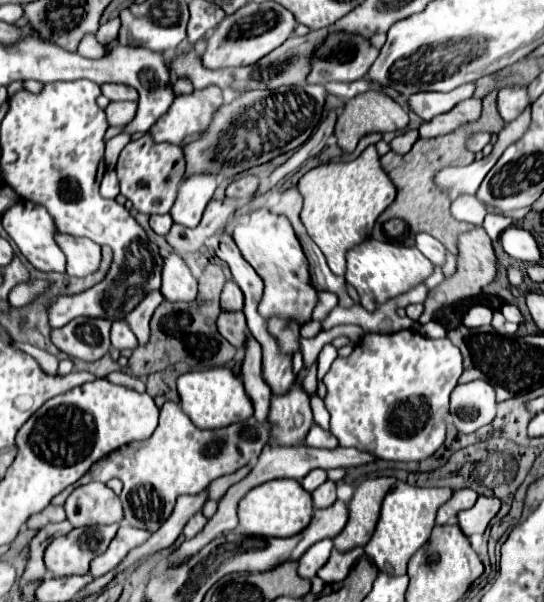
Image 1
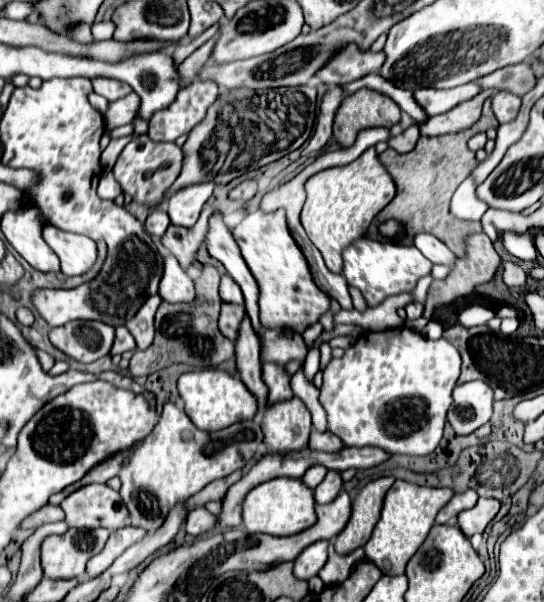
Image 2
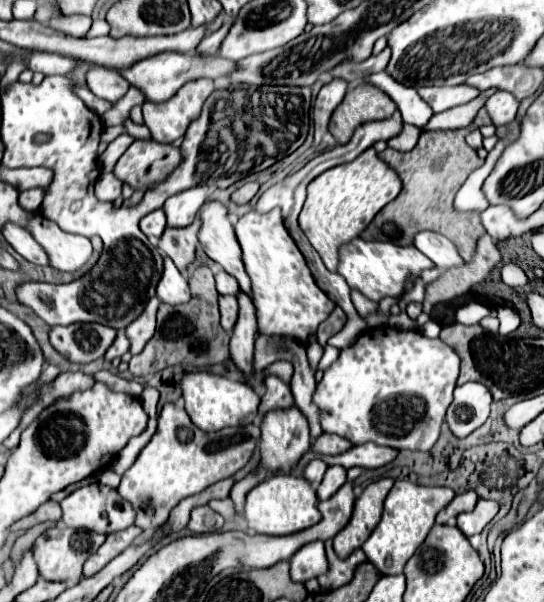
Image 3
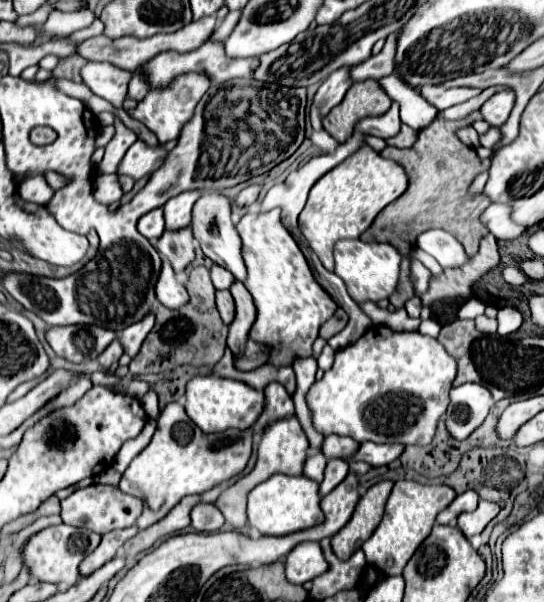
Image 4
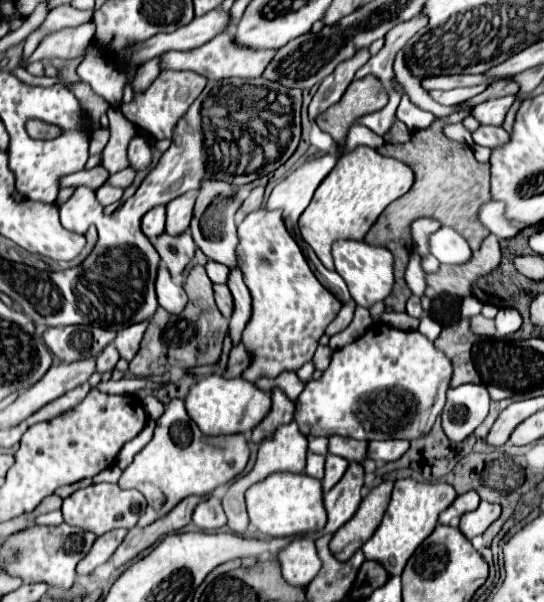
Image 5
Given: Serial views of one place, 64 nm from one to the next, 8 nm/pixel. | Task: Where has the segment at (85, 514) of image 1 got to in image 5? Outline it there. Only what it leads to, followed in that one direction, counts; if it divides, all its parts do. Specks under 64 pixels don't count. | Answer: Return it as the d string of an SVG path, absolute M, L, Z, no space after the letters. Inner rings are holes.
M90 484L88 488L76 490L62 504L64 522L70 526L78 526L82 530L94 534L106 534L114 528L134 528L140 514L144 512L146 498L136 490L122 490L118 484Z

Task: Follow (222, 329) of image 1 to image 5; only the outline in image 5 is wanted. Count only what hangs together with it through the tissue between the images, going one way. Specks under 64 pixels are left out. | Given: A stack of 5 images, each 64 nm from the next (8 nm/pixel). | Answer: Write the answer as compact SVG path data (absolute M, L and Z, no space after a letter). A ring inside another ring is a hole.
M214 286L214 296L216 296L216 306L222 312L222 316L230 318L234 310L234 302L232 302L232 294L228 286Z

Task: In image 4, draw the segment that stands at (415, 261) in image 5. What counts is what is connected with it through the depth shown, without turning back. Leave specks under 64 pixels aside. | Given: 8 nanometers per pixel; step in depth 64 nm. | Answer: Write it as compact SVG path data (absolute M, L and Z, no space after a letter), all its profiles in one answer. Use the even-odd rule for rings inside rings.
M412 264L412 282L414 282L414 290L418 290L418 294L424 294L428 290L428 282L432 278L432 272L428 268L424 268L422 264Z

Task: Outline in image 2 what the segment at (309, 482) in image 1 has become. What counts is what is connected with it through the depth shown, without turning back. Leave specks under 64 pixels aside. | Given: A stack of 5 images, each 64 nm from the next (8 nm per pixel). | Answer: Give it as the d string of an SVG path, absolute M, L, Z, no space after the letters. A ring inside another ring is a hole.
M318 464L318 466L312 466L312 468L302 476L302 482L304 482L310 490L314 490L314 488L326 478L326 474L328 474L328 470Z

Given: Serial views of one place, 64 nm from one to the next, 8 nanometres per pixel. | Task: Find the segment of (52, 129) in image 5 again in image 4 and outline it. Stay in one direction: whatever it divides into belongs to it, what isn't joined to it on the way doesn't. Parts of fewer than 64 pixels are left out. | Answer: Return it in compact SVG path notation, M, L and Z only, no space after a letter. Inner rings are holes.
M34 128L30 134L30 140L34 144L50 144L56 138L56 132L52 128Z

